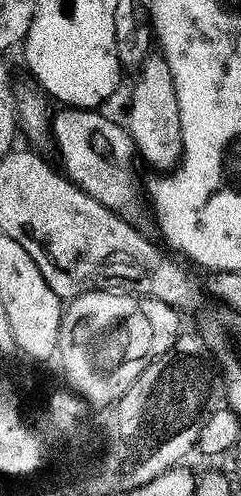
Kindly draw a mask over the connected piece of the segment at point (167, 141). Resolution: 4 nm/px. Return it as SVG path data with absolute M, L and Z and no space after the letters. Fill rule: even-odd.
M151 55L136 70L137 78L133 81L133 94L129 97L129 121L127 128L133 148L138 154L145 156L149 165L154 165L157 171L169 171L180 162L183 149L183 131L179 123L179 99L175 95L175 83L171 79L171 69L167 67L164 57Z

